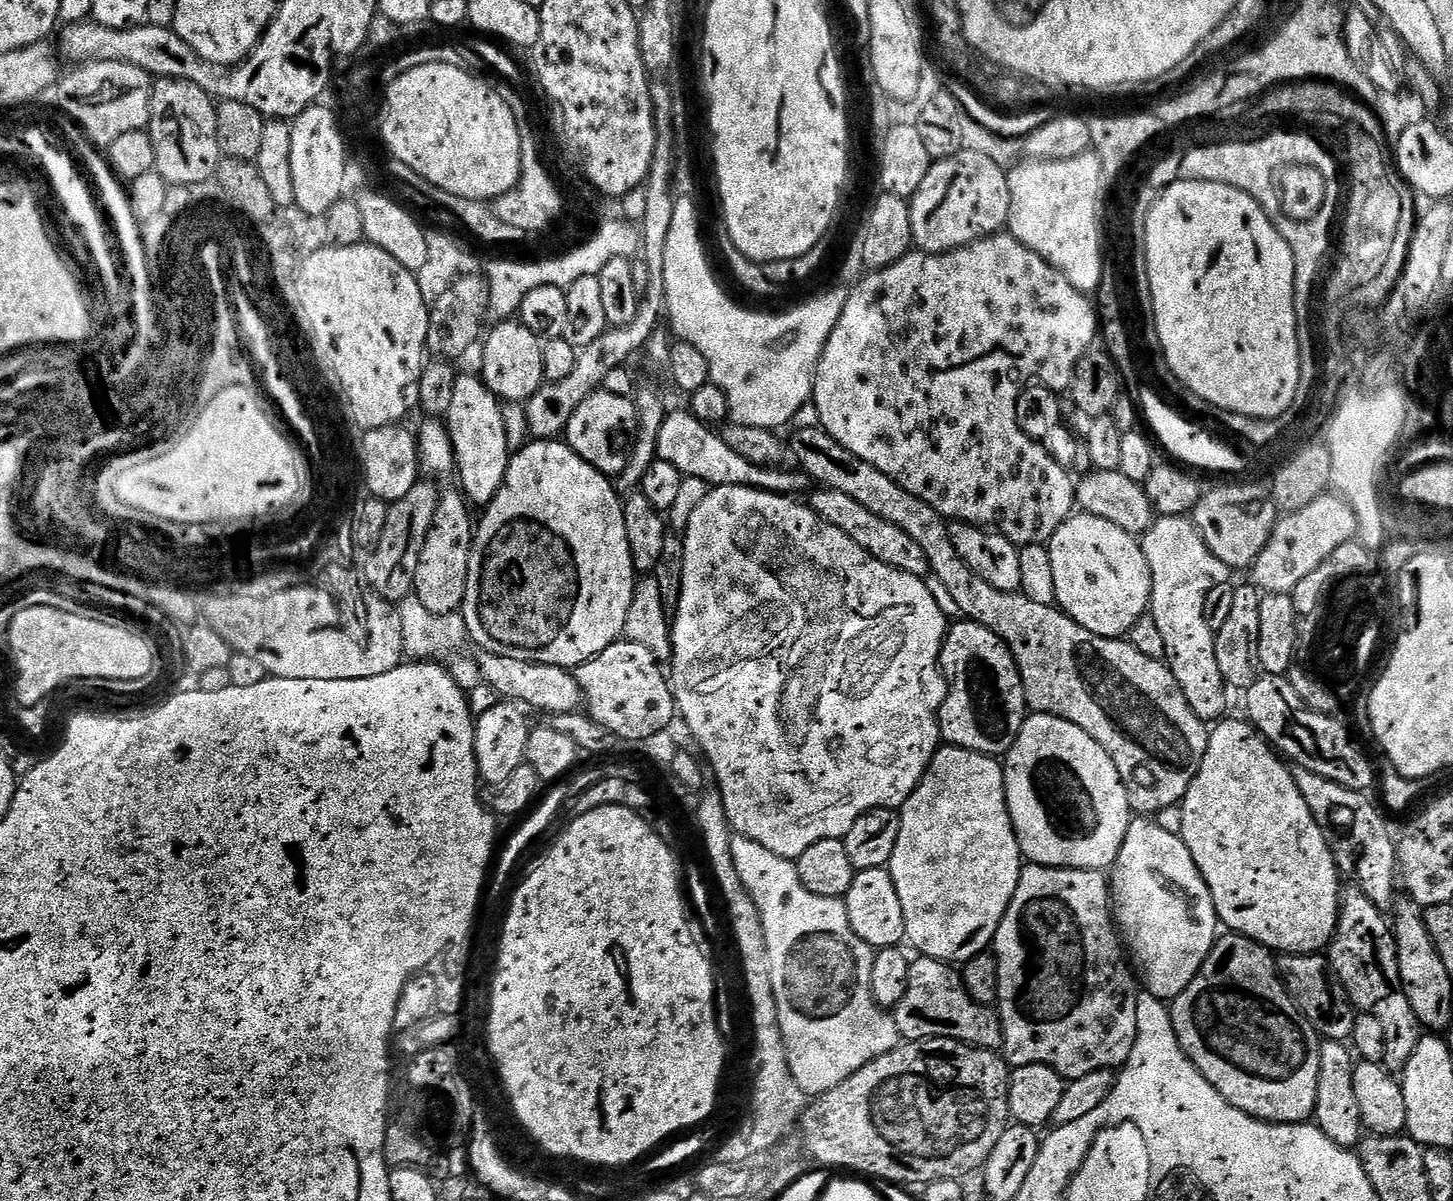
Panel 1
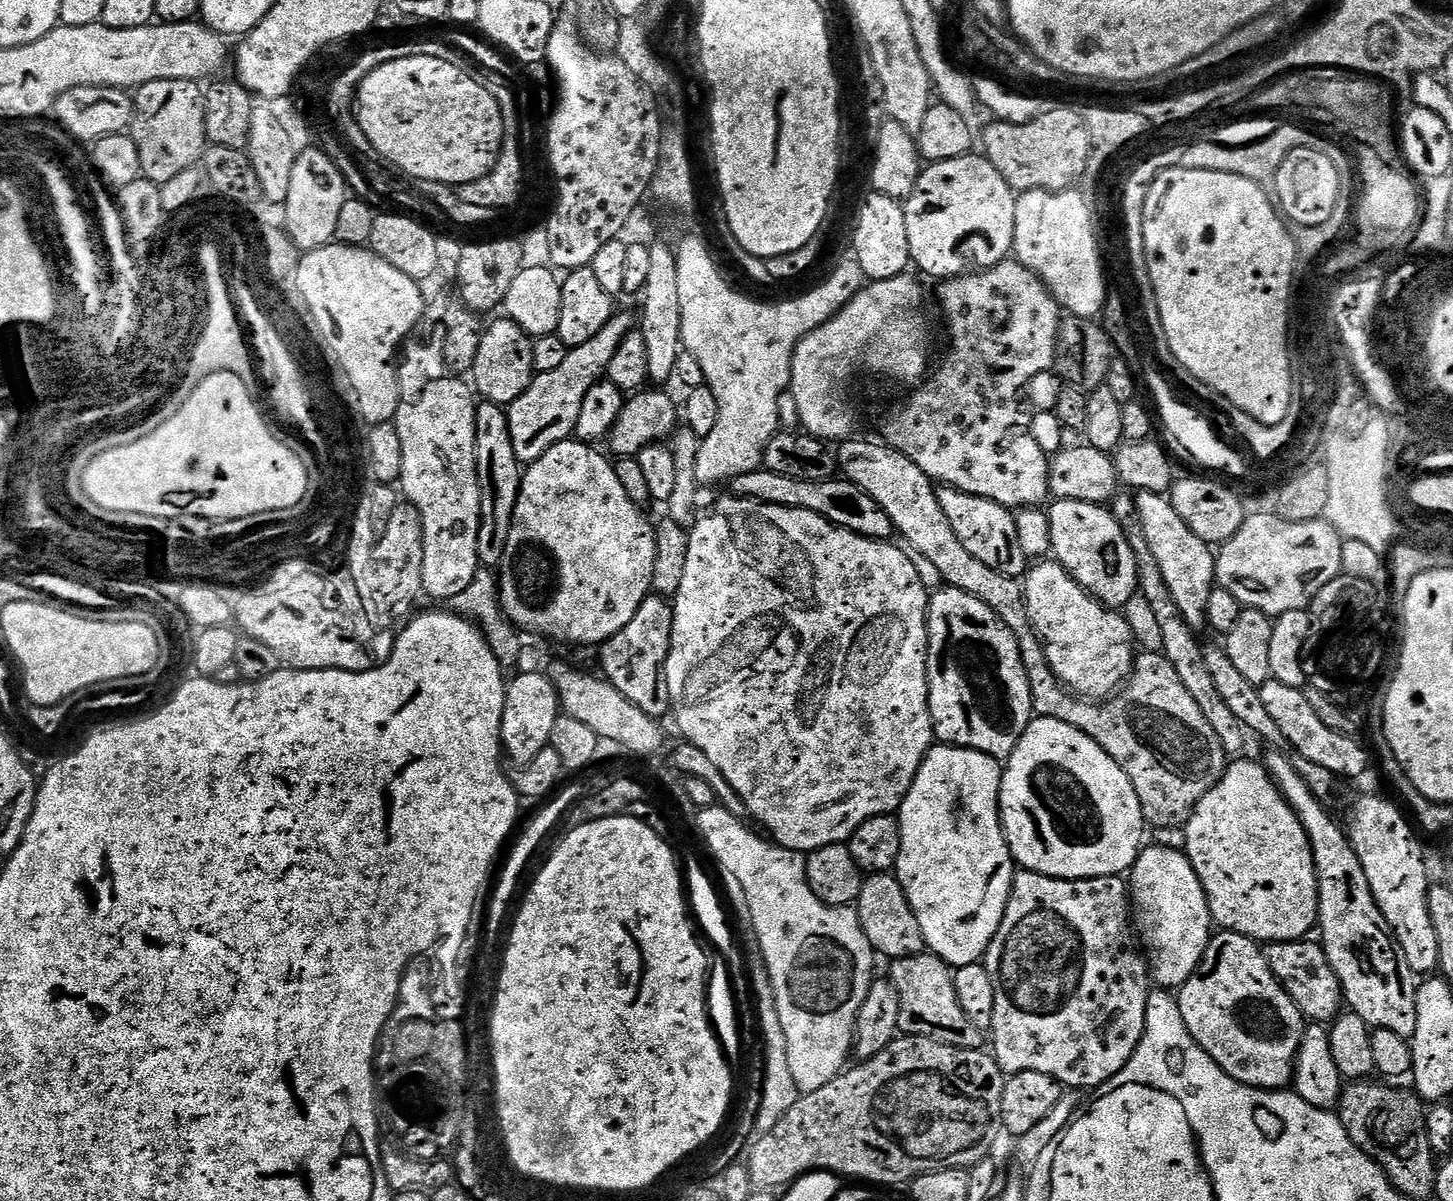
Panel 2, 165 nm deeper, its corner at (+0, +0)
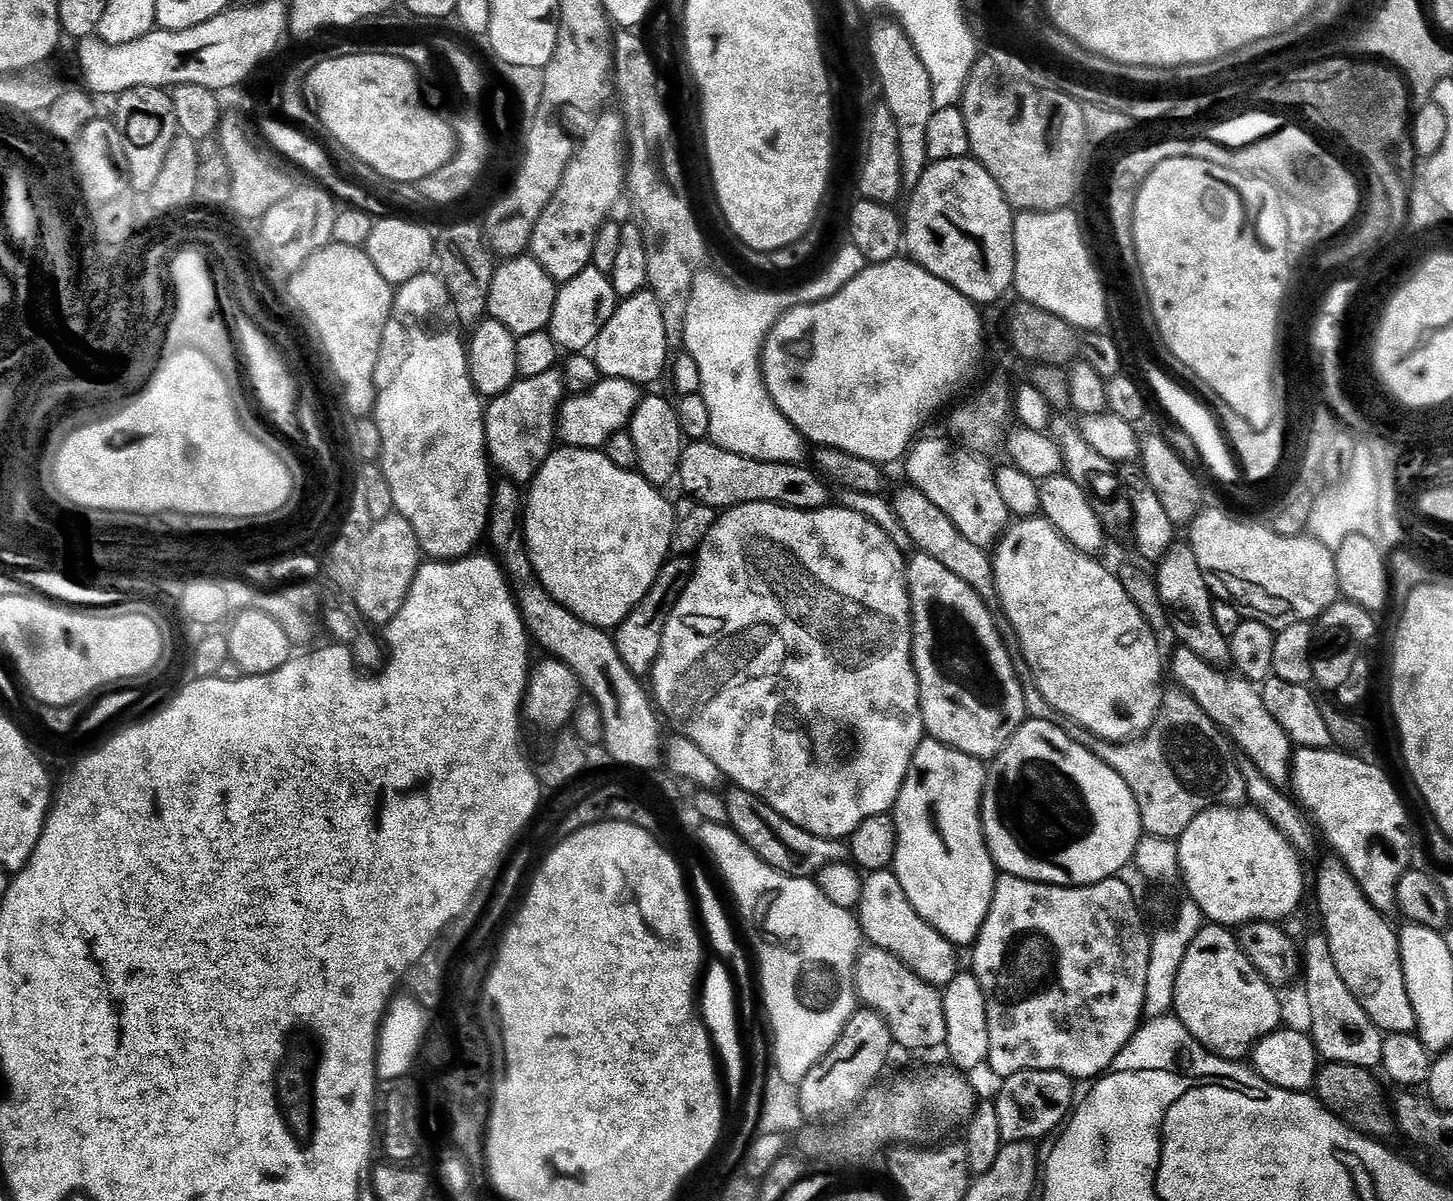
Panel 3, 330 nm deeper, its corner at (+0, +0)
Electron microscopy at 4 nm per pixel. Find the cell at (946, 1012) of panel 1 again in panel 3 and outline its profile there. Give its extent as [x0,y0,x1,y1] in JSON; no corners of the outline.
[856,946,948,1052]

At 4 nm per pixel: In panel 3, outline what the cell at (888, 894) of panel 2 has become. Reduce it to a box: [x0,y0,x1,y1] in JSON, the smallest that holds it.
[858,871,957,989]

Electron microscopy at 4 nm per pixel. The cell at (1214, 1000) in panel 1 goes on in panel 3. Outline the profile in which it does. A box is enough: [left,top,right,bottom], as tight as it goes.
[1174,923,1281,1061]

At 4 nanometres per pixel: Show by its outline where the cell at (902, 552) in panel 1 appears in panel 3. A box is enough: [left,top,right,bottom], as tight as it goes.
[678,439,829,512]

